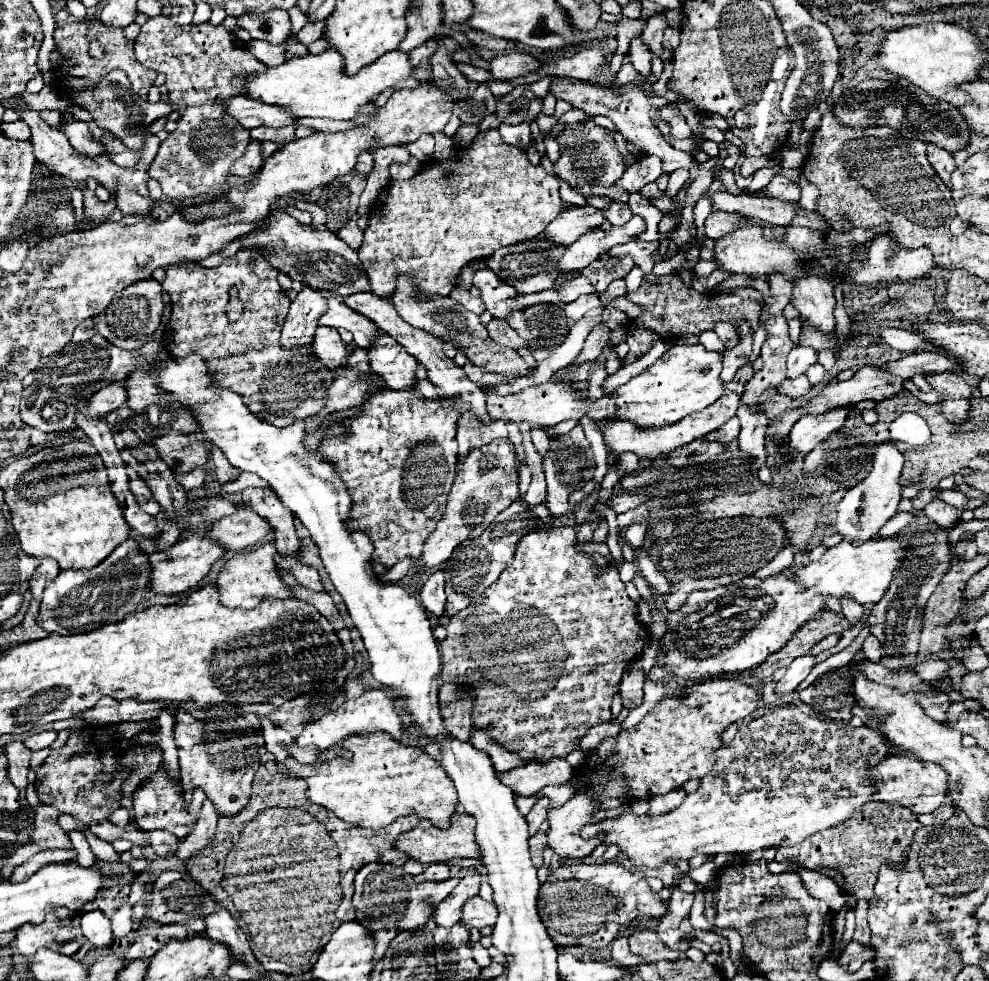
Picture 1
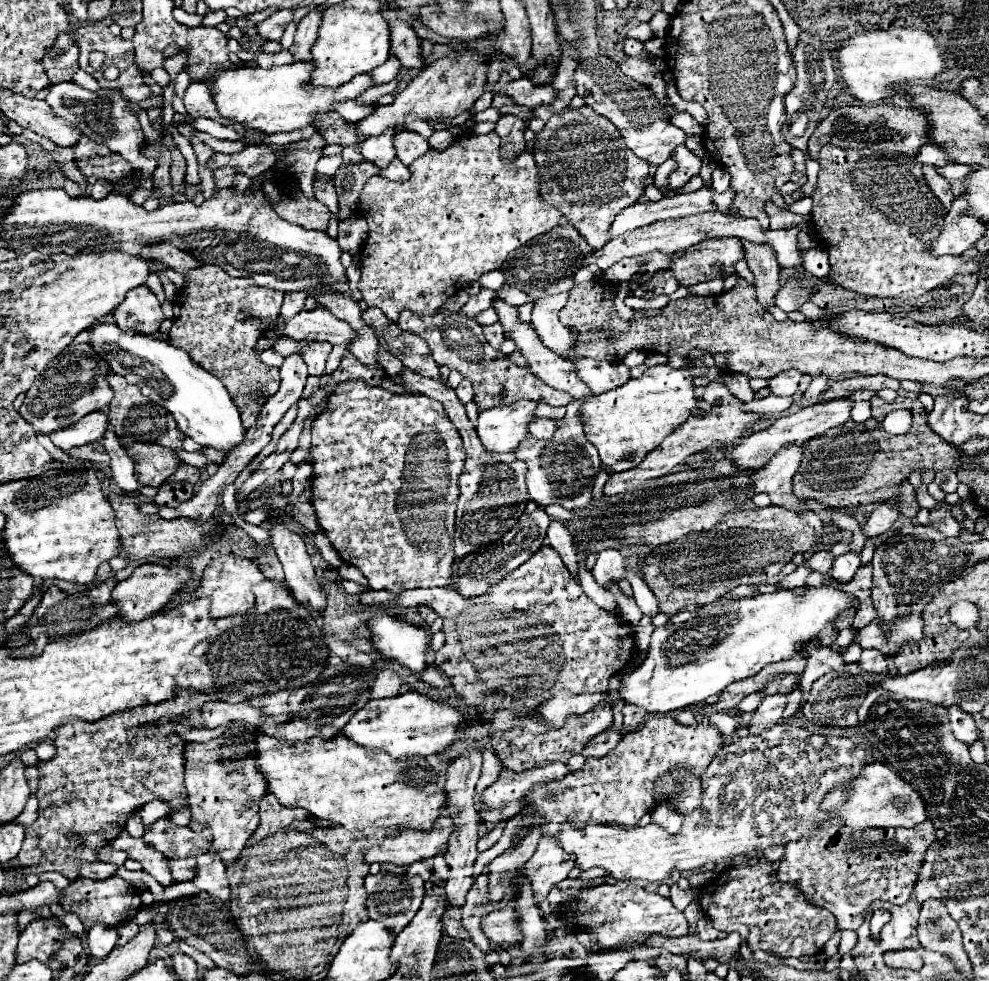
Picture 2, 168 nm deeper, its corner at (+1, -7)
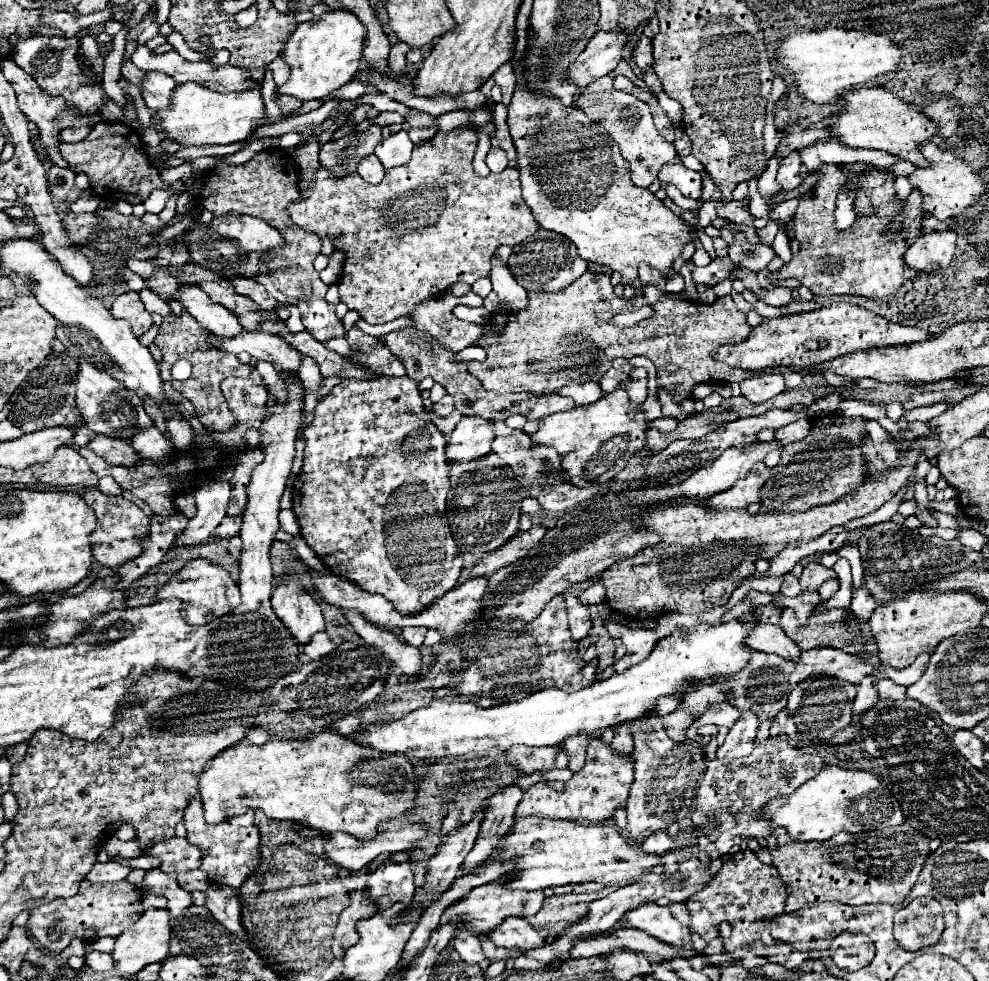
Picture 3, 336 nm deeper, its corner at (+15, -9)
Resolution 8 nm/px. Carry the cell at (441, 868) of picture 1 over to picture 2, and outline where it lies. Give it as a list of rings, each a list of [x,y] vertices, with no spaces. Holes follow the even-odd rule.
[[[448,906],[444,916],[442,916],[442,924],[444,924],[444,930],[448,936],[454,936],[454,938],[462,938],[462,940],[470,940],[468,932],[464,930],[462,926],[462,910],[460,908],[454,908],[454,906]]]

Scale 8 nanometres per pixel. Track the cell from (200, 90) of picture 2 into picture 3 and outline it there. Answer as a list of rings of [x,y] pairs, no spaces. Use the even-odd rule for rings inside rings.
[[[150,72],[142,84],[142,98],[150,110],[168,110],[172,106],[172,94],[174,94],[176,82],[172,76]]]

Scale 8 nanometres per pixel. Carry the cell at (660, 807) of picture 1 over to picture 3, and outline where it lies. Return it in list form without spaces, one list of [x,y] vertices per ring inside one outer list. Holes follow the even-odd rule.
[[[658,830],[654,834],[650,834],[648,838],[644,838],[642,842],[642,850],[648,850],[648,852],[660,852],[660,850],[670,850],[674,846],[672,838],[664,832],[664,830]]]

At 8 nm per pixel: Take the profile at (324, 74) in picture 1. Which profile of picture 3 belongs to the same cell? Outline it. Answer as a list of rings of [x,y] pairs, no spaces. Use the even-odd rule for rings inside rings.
[[[252,80],[252,88],[240,92],[220,94],[198,82],[184,82],[176,86],[172,106],[158,112],[162,120],[162,130],[166,138],[178,140],[184,146],[202,146],[202,144],[234,144],[246,140],[256,132],[258,122],[264,118],[264,100],[262,84]]]

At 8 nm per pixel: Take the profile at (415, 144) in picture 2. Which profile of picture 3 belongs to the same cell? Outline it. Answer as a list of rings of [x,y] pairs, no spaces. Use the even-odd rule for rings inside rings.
[[[400,130],[400,132],[390,134],[388,138],[384,138],[376,146],[374,154],[380,158],[384,168],[390,170],[394,166],[402,166],[404,162],[408,162],[410,154],[412,154],[412,148],[414,148],[414,142],[408,138],[408,132]]]

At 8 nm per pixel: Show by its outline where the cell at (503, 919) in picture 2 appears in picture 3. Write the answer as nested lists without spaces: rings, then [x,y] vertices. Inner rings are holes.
[[[510,916],[504,918],[490,934],[488,938],[496,944],[496,946],[504,946],[504,948],[520,948],[520,950],[528,950],[528,948],[536,948],[544,944],[544,934],[534,930],[524,918],[520,916]]]

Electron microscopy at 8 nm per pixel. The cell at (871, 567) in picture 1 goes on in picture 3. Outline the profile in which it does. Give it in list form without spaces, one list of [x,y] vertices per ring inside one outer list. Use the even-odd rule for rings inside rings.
[[[730,620],[726,624],[698,624],[698,628],[692,628],[690,632],[674,632],[652,648],[646,660],[640,664],[624,670],[622,674],[612,674],[606,680],[596,680],[594,684],[576,690],[576,692],[562,692],[560,688],[544,688],[538,692],[532,692],[530,696],[522,698],[520,702],[504,702],[488,708],[480,708],[472,702],[450,702],[448,698],[438,698],[432,700],[428,706],[412,710],[400,720],[394,722],[378,722],[378,724],[368,724],[352,734],[352,740],[364,748],[374,748],[378,752],[388,752],[388,754],[404,754],[406,758],[418,758],[418,760],[442,760],[442,758],[454,758],[470,752],[480,752],[480,750],[490,750],[490,748],[502,748],[508,750],[510,746],[524,744],[524,746],[554,746],[562,744],[566,738],[576,736],[576,734],[596,734],[602,728],[616,726],[626,720],[642,718],[648,716],[658,700],[662,696],[670,698],[684,698],[692,690],[700,688],[706,680],[722,680],[738,674],[744,670],[750,662],[752,648],[744,644],[744,638],[748,638],[750,630],[756,624],[740,622],[740,620]]]

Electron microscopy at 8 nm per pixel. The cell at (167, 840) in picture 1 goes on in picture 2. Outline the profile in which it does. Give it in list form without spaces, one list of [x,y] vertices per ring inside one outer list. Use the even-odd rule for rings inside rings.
[[[180,858],[180,860],[170,860],[170,868],[172,868],[172,876],[176,878],[176,882],[186,882],[192,880],[196,876],[196,860],[194,858]]]

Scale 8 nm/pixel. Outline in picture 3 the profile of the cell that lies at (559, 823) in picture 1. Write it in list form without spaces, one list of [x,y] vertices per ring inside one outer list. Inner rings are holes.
[[[498,878],[490,884],[484,886],[476,886],[472,888],[460,902],[454,902],[452,906],[446,908],[446,912],[442,914],[442,922],[448,922],[452,916],[456,916],[456,922],[460,922],[460,916],[466,920],[466,928],[472,934],[488,934],[488,930],[494,930],[494,926],[498,926],[504,916],[534,916],[544,902],[544,894],[542,890],[512,890],[508,884],[508,878]]]

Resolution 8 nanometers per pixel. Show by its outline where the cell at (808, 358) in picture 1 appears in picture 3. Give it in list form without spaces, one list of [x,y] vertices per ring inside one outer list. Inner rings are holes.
[[[764,374],[752,378],[748,382],[742,382],[740,388],[742,388],[742,396],[746,396],[750,402],[766,402],[786,390],[784,378],[780,374]]]

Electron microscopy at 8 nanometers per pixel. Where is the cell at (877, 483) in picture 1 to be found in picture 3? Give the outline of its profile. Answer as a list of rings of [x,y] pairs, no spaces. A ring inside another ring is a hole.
[[[830,578],[830,580],[826,580],[826,582],[818,588],[818,592],[820,592],[820,598],[822,598],[822,600],[832,598],[832,596],[836,594],[836,590],[838,590],[838,578]]]

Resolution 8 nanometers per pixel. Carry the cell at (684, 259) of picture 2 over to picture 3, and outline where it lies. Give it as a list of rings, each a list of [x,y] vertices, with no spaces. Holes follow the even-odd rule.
[[[528,28],[526,48],[514,68],[518,80],[516,90],[508,104],[508,128],[518,152],[518,170],[526,204],[534,212],[540,228],[572,240],[584,260],[620,272],[622,286],[630,286],[638,278],[640,264],[648,264],[662,276],[668,276],[672,262],[682,254],[684,246],[698,244],[694,232],[662,200],[646,188],[634,186],[628,164],[620,158],[616,142],[608,138],[602,126],[586,118],[582,130],[562,128],[562,124],[568,124],[566,106],[554,96],[528,88],[524,78],[528,70],[526,54],[532,50],[534,42],[536,34]]]

